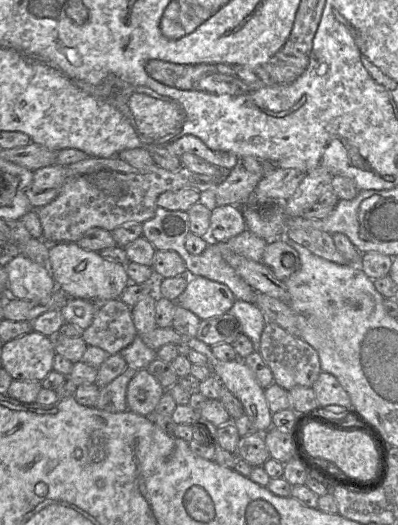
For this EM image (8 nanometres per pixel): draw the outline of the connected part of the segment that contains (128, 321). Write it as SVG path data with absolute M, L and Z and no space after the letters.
M120 299L98 303L95 317L81 337L88 346L99 347L109 355L119 354L138 335L131 308Z

